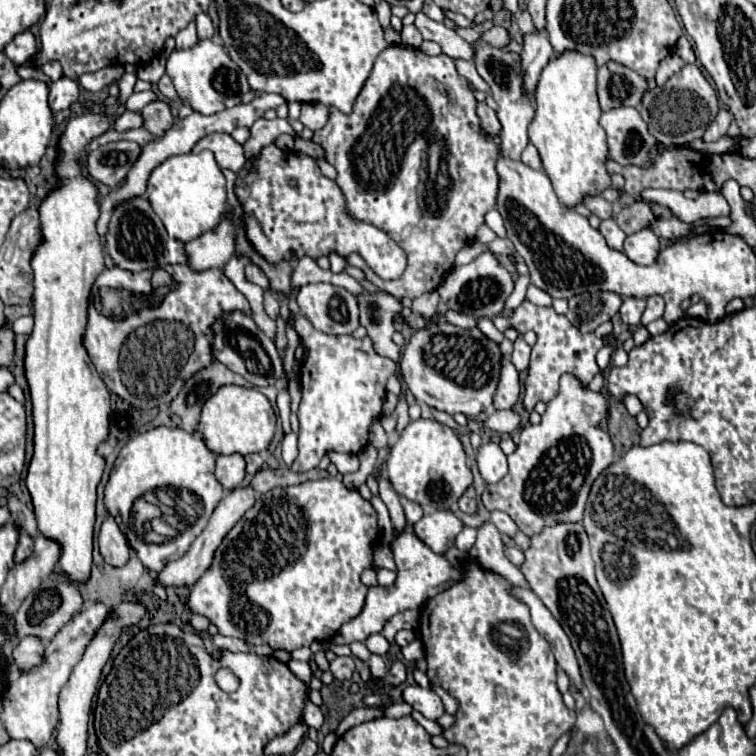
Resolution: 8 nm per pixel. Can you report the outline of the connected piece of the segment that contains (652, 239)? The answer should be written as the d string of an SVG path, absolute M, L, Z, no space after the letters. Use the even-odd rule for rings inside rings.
M643 229L625 239L625 255L637 265L651 265L659 255L659 237L651 229Z

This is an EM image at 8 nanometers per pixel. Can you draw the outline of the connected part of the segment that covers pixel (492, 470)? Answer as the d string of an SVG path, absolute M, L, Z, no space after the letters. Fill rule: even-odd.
M493 441L481 445L481 449L477 451L477 465L481 477L487 483L497 483L507 475L507 457Z

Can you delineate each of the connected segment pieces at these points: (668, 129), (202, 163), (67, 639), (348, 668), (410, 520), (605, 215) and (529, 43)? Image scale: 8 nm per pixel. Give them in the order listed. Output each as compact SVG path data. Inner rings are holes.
M685 65L679 73L675 73L665 83L665 87L657 89L655 95L647 95L643 99L643 109L641 109L649 131L663 145L675 145L675 147L679 147L685 141L701 139L703 131L715 119L717 111L719 111L719 101L717 101L715 89L703 77L697 65Z
M211 151L169 157L157 169L153 169L147 183L147 195L167 233L181 243L189 243L199 235L213 231L227 211L225 177L219 171Z
M85 601L83 609L67 623L45 647L43 663L33 667L31 671L19 671L11 669L7 675L7 689L3 693L3 711L1 711L1 721L5 725L5 731L11 739L27 739L31 741L37 749L45 747L53 735L53 729L57 727L59 721L59 711L57 711L57 699L61 687L67 683L73 667L79 663L87 643L91 641L91 635L99 629L99 623L109 615L111 609L107 609L103 603L93 603Z
M337 657L335 661L331 661L329 671L337 681L347 681L347 679L351 679L351 675L355 671L355 663L351 657Z
M407 501L407 503L403 505L403 509L405 509L405 517L407 517L407 527L411 527L413 523L417 523L417 521L423 517L423 509L421 509L421 505L417 505L417 503Z
M587 197L583 203L585 203L585 207L587 207L593 215L597 215L599 219L609 219L609 217L613 215L611 203L605 201L603 197Z
M533 31L523 37L523 53L521 53L521 71L523 71L523 89L533 101L533 91L541 69L549 63L551 43L547 39L547 31Z

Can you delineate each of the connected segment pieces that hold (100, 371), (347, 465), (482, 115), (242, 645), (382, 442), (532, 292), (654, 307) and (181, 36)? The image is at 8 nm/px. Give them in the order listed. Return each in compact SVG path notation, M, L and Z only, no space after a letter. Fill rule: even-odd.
M167 265L155 271L131 273L113 267L105 269L91 289L89 323L87 333L83 337L83 345L97 369L97 375L103 379L103 383L111 393L119 395L125 403L137 409L151 409L171 403L189 377L211 365L213 337L215 337L213 323L223 313L231 311L251 315L249 301L235 289L235 285L219 269L195 271L187 265ZM121 349L137 349L137 369L127 373L127 377L123 377L119 365Z
M329 453L331 461L339 469L341 475L345 473L355 473L359 469L359 459L355 455L343 455L343 453Z
M483 101L477 103L477 115L479 115L479 121L481 121L483 133L487 133L491 137L501 135L501 123L499 123L495 111L491 107L487 107Z
M215 635L213 637L213 643L219 647L219 649L225 649L225 651L249 651L249 645L241 639L235 639L235 637L223 637L223 635Z
M373 421L373 425L369 427L369 445L373 445L378 450L388 445L387 433L383 431L379 421Z
M529 284L527 288L526 299L537 306L552 305L552 298L550 297L550 295L532 284Z
M659 295L647 299L647 309L645 309L645 313L643 313L641 323L647 325L647 323L659 319L659 317L663 315L663 309L665 309L665 303L663 303L663 299L659 299Z
M189 23L183 31L175 35L175 49L191 49L195 43L197 43L197 31L193 23Z

